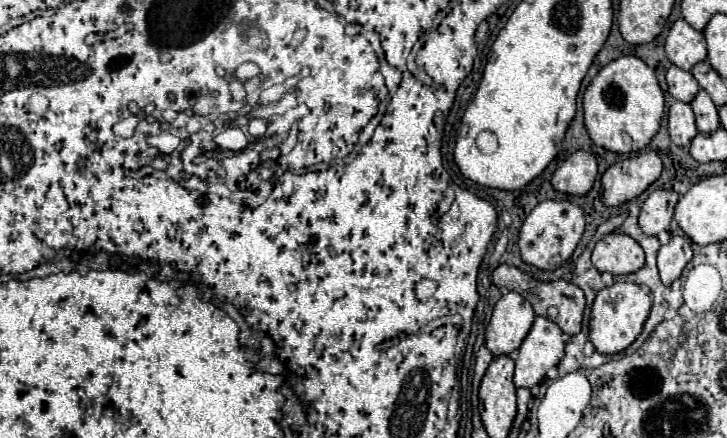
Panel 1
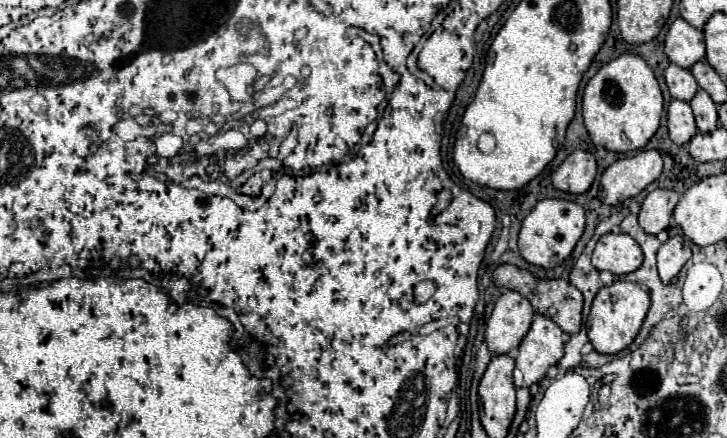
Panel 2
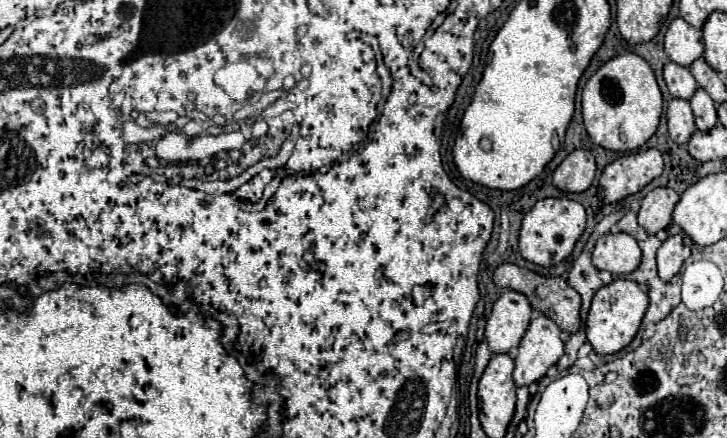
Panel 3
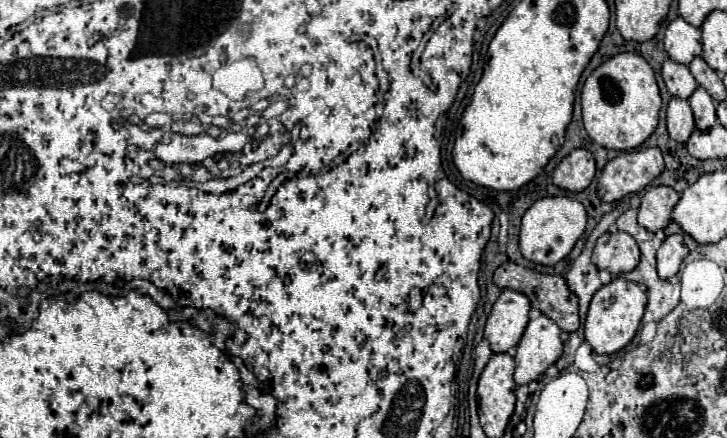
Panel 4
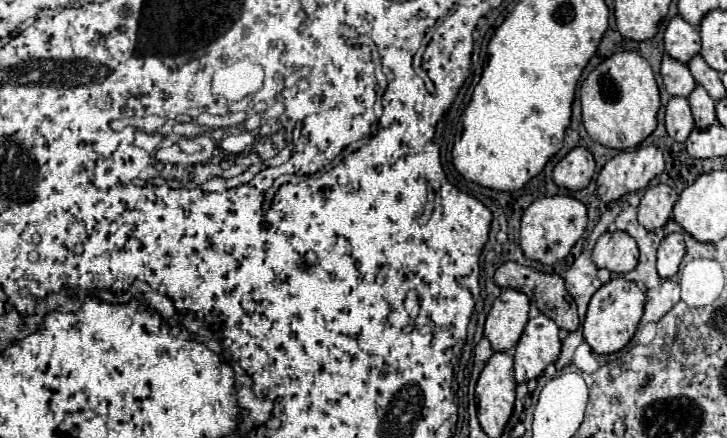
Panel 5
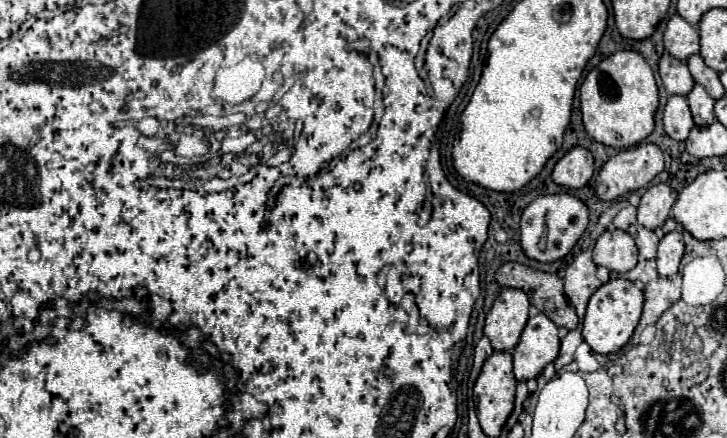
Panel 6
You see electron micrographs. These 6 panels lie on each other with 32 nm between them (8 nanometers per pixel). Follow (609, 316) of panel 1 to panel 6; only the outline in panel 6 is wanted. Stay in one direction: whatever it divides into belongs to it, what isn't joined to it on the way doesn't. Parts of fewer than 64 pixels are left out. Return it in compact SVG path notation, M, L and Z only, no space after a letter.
M612 278L606 284L602 284L590 298L588 308L586 308L586 316L582 322L582 336L584 342L592 348L592 352L596 354L612 354L618 352L634 334L634 328L640 320L642 314L642 290L624 278Z

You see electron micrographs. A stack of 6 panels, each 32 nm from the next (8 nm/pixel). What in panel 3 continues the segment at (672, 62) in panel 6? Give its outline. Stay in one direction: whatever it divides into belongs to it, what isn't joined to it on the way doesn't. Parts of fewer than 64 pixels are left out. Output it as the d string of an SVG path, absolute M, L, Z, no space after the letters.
M668 62L664 66L664 80L674 98L690 100L692 94L698 90L698 84L696 84L694 76L690 74L690 70L676 62Z

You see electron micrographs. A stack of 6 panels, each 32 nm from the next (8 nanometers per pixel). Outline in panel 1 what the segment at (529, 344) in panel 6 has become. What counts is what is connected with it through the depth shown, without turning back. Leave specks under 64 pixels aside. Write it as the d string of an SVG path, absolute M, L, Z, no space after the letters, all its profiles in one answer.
M536 316L520 346L514 370L516 388L532 388L546 378L546 372L564 358L562 330L548 318Z

